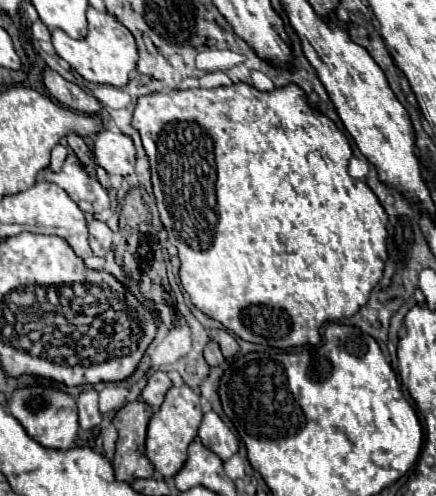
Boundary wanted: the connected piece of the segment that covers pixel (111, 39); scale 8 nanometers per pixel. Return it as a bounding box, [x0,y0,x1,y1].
[52,7,138,87]

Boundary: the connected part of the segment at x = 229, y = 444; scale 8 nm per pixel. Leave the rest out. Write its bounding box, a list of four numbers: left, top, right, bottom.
[198,411,238,461]

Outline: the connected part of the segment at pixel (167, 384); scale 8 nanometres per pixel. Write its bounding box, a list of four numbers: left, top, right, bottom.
[142,371,172,411]

